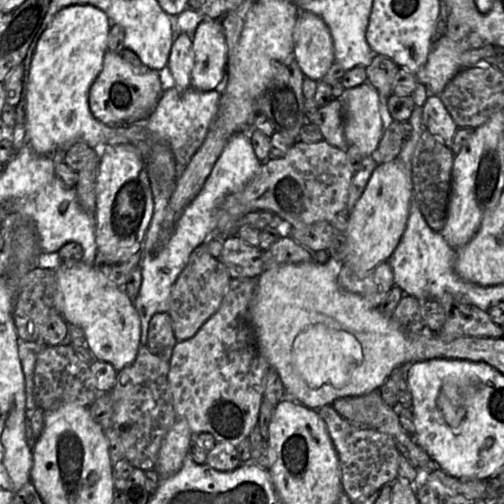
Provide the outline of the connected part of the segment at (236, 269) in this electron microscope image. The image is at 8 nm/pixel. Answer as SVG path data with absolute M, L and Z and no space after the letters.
M237 235L223 240L219 260L227 268L231 278L258 277L264 270L262 250L252 246Z

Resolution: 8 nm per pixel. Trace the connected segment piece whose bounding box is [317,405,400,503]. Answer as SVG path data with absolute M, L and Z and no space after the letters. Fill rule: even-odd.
M333 405L322 406L317 411L324 420L337 451L343 490L352 503L367 498L397 479L400 452L389 435L375 429L353 426L336 411Z

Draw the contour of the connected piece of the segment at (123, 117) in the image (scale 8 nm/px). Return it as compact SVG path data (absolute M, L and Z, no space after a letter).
M107 50L103 67L89 90L89 108L93 116L106 125L119 125L150 114L162 94L158 70L147 66L132 67L120 53Z

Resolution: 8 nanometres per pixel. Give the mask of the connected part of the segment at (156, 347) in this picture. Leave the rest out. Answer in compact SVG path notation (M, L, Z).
M169 312L156 313L151 318L148 329L147 346L149 350L169 362L177 342Z

